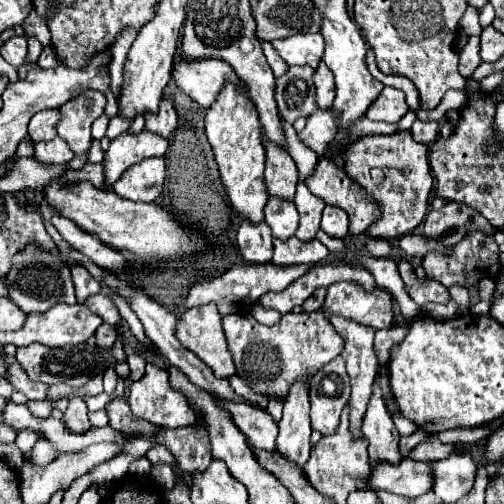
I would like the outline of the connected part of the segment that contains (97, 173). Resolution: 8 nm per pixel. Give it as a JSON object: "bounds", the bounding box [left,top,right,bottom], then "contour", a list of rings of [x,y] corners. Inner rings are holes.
{"bounds":[62,163,106,187],"contour":[[[86,163],[80,171],[66,171],[62,181],[66,183],[76,183],[76,181],[90,181],[94,187],[106,187],[106,177],[104,177],[104,163],[92,165]]]}

